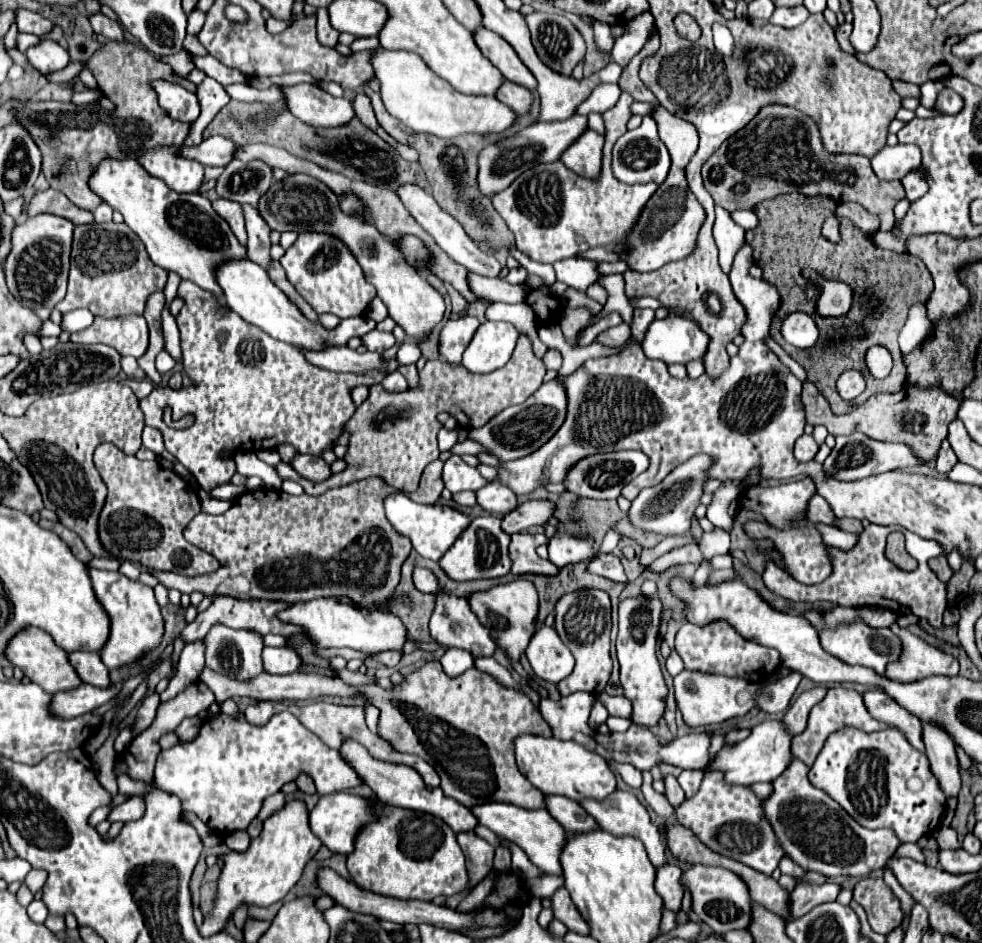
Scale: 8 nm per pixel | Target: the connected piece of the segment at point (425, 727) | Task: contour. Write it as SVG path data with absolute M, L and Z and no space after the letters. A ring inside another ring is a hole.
M431 660L407 674L403 682L395 684L391 690L385 690L379 684L351 686L341 678L315 672L295 672L285 676L263 672L253 684L241 684L207 666L201 670L199 680L213 690L217 702L233 696L249 696L253 700L315 700L319 696L367 698L369 704L381 710L379 736L397 752L409 752L429 762L441 778L445 796L455 798L463 806L507 802L529 810L545 808L543 792L533 788L515 766L513 736L519 736L521 732L551 736L551 728L527 694L503 686L495 676L477 668L467 670L463 676L449 678L439 660Z

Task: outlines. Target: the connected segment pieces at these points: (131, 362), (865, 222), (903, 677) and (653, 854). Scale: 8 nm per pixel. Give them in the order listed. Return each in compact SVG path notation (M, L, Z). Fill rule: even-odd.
M121 356L121 366L123 366L123 372L127 378L131 380L145 380L145 372L139 368L137 360L133 356Z
M849 204L847 206L847 216L851 216L851 220L869 234L875 234L879 230L879 218L875 214L869 214L863 206L859 204Z
M896 622L890 628L897 636L901 636L905 656L901 656L897 664L889 664L887 678L907 684L929 676L957 676L959 662L955 656L927 644L909 630L901 630Z
M615 790L605 800L581 800L579 804L581 804L581 808L585 808L585 812L589 812L597 820L599 828L603 828L603 830L607 830L615 836L635 836L635 838L639 838L645 844L649 860L653 862L655 868L665 864L665 844L661 840L659 828L655 824L651 824L651 818L649 818L645 806L631 792Z

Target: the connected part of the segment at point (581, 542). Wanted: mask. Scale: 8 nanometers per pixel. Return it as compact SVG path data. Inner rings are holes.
M553 536L549 540L549 560L559 566L573 566L581 562L591 562L597 558L597 550L593 548L595 538L593 536Z

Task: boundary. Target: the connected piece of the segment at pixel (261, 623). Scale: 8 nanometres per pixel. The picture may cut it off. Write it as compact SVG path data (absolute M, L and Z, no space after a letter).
M217 596L211 606L197 614L197 618L185 626L185 630L179 634L179 638L185 642L185 644L191 644L191 642L197 642L201 640L209 630L211 626L215 624L223 624L227 628L233 628L233 630L251 630L251 632L257 632L257 634L279 634L279 636L291 636L293 632L301 632L301 628L293 626L293 624L281 624L281 620L277 620L277 612L281 608L287 608L289 604L281 604L281 602L265 602L265 600L233 600L231 596Z

